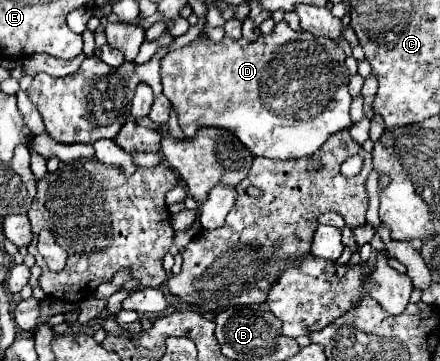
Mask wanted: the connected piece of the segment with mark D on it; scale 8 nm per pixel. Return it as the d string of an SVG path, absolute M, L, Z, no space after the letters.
M280 22L270 34L260 34L254 42L248 42L246 38L234 40L228 36L220 42L212 42L208 36L200 36L194 42L164 54L160 60L160 76L164 96L172 102L186 138L192 138L206 126L224 128L232 132L254 156L288 160L312 156L330 134L352 126L350 75L345 58L342 48L330 38L294 32L286 22Z

